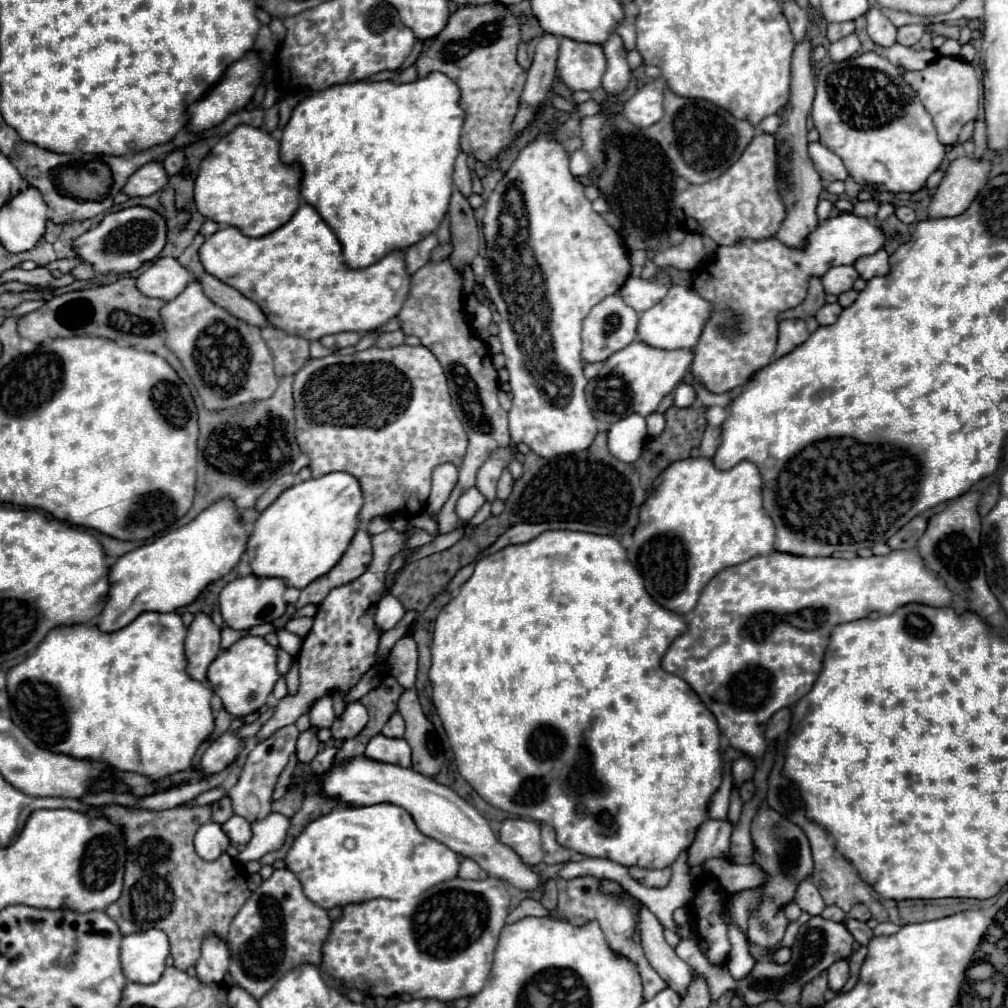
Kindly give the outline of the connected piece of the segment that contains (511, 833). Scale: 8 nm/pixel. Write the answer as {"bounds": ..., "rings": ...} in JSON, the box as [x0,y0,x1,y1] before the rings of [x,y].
{"bounds":[499,819,543,865],"rings":[[[507,819],[499,829],[499,839],[511,847],[525,865],[543,861],[539,823],[531,819]]]}

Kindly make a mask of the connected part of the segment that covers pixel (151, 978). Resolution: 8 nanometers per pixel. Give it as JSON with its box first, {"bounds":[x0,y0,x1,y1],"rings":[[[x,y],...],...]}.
{"bounds":[121,929,169,985],"rings":[[[149,929],[123,937],[121,965],[127,981],[145,985],[159,981],[167,955],[169,941],[161,929]]]}

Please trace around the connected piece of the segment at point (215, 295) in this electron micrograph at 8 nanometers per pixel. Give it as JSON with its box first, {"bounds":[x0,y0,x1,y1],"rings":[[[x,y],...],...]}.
{"bounds":[199,273,269,327],"rings":[[[205,273],[203,277],[199,277],[205,295],[215,301],[219,307],[227,309],[233,317],[239,317],[241,321],[255,325],[255,327],[265,327],[269,325],[269,321],[265,319],[265,313],[259,309],[259,305],[255,305],[251,299],[243,297],[237,289],[231,289],[229,285],[221,283],[219,279],[215,279],[213,275]]]}

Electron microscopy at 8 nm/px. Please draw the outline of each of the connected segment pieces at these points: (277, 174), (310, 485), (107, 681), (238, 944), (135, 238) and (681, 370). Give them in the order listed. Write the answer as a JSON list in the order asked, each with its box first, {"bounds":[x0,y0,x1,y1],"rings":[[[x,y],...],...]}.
[{"bounds":[195,125,301,237],"rings":[[[237,125],[201,161],[199,177],[195,179],[195,205],[201,215],[205,215],[207,219],[219,225],[239,227],[249,237],[263,237],[279,229],[281,225],[285,225],[291,219],[291,215],[297,211],[301,203],[299,187],[301,187],[301,167],[285,165],[281,161],[279,141],[273,139],[263,129],[251,127],[251,125]]]},{"bounds":[247,471,361,587],"rings":[[[343,471],[307,479],[285,489],[259,515],[253,525],[253,533],[249,535],[247,555],[253,573],[257,577],[285,579],[289,587],[307,587],[337,565],[359,529],[361,507],[361,485],[353,475]]]},{"bounds":[7,613,213,779],"rings":[[[141,613],[133,623],[129,623],[127,627],[123,627],[119,631],[113,631],[113,633],[103,633],[97,625],[59,625],[59,629],[51,629],[51,633],[47,633],[47,637],[37,647],[37,651],[31,657],[27,657],[23,663],[11,667],[7,673],[7,693],[11,699],[11,707],[13,707],[13,711],[11,711],[13,723],[19,725],[19,729],[23,729],[23,733],[27,733],[27,737],[33,739],[43,749],[49,749],[55,753],[65,753],[65,755],[71,755],[77,759],[105,761],[111,769],[141,773],[149,779],[159,779],[169,773],[189,769],[197,747],[213,731],[213,711],[211,711],[211,703],[209,703],[213,691],[209,685],[197,683],[185,673],[185,665],[187,665],[185,653],[183,653],[185,633],[187,633],[187,627],[183,625],[179,613]]]},{"bounds":[227,869,331,1001],"rings":[[[275,869],[273,875],[253,891],[231,923],[227,937],[231,953],[229,975],[237,987],[259,1001],[285,973],[305,963],[319,965],[321,945],[327,939],[329,927],[331,919],[327,911],[305,897],[297,875],[289,869]]]},{"bounds":[75,207,167,273],"rings":[[[127,207],[117,213],[105,215],[105,219],[83,233],[75,241],[77,257],[91,263],[97,273],[129,273],[139,269],[143,263],[159,257],[167,243],[167,221],[161,213],[149,207]]]},{"bounds":[585,341,693,423],"rings":[[[633,341],[625,349],[613,353],[601,367],[595,379],[587,383],[585,395],[587,403],[595,415],[597,421],[615,423],[621,417],[627,417],[631,413],[649,415],[657,409],[661,399],[669,395],[685,377],[689,365],[693,361],[691,349],[657,349],[643,341]]]}]

